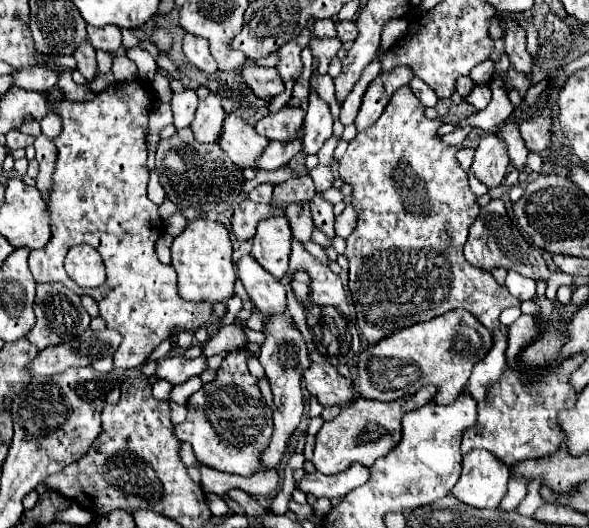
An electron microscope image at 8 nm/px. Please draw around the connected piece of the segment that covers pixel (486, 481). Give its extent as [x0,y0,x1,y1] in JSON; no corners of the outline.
[451,449,509,509]

